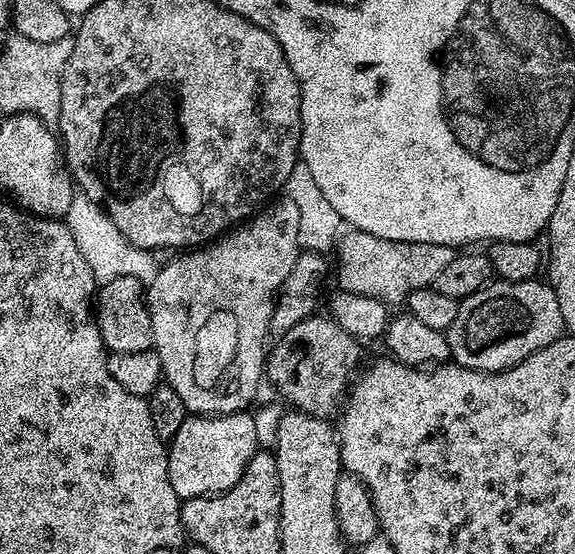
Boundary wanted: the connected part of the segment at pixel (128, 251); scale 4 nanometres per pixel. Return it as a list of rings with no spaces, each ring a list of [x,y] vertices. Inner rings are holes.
[[[80,193],[74,194],[67,213],[63,216],[63,222],[71,237],[75,237],[75,246],[79,248],[79,253],[83,253],[87,265],[91,265],[91,273],[98,281],[135,277],[146,285],[153,282],[159,270],[157,260],[142,247],[131,245],[131,241],[127,241],[123,233],[119,233],[115,221],[111,221],[111,217],[102,211],[98,203]]]

